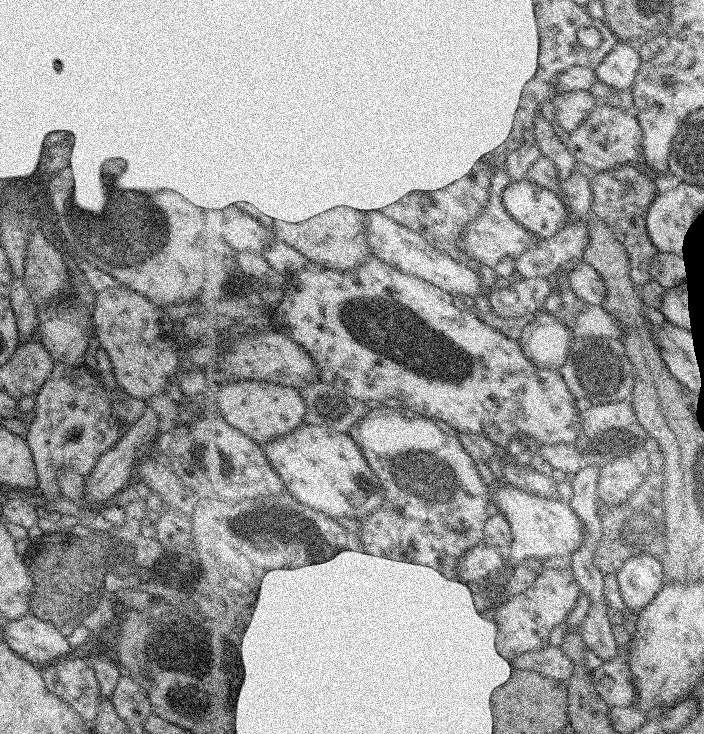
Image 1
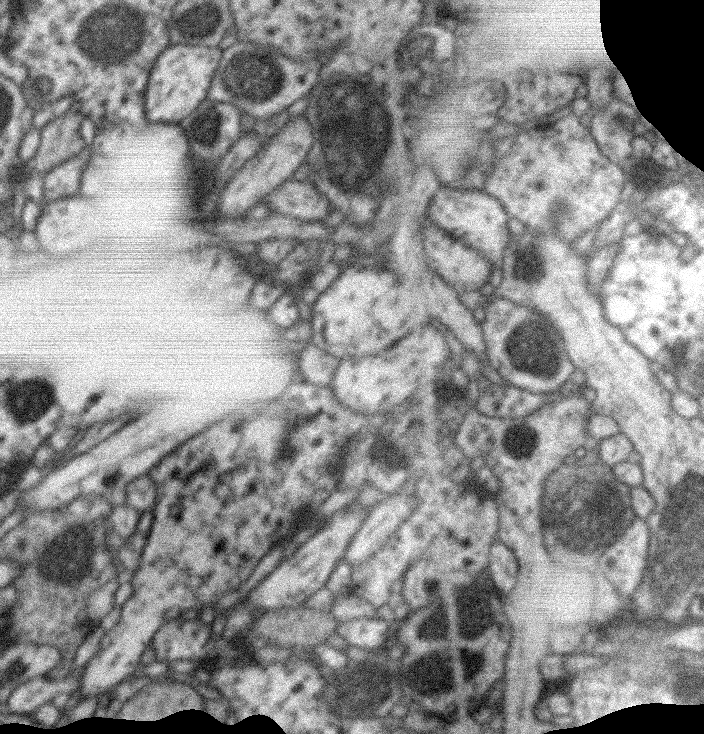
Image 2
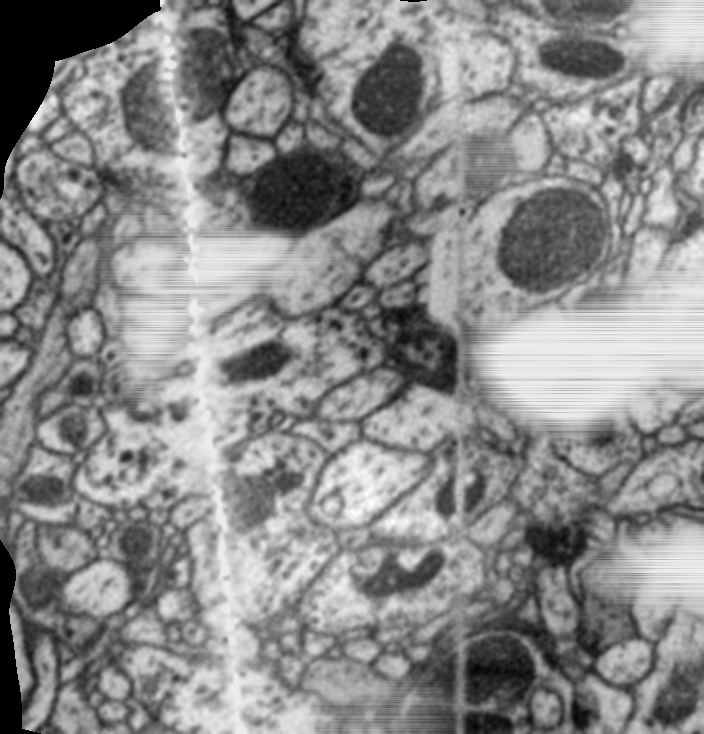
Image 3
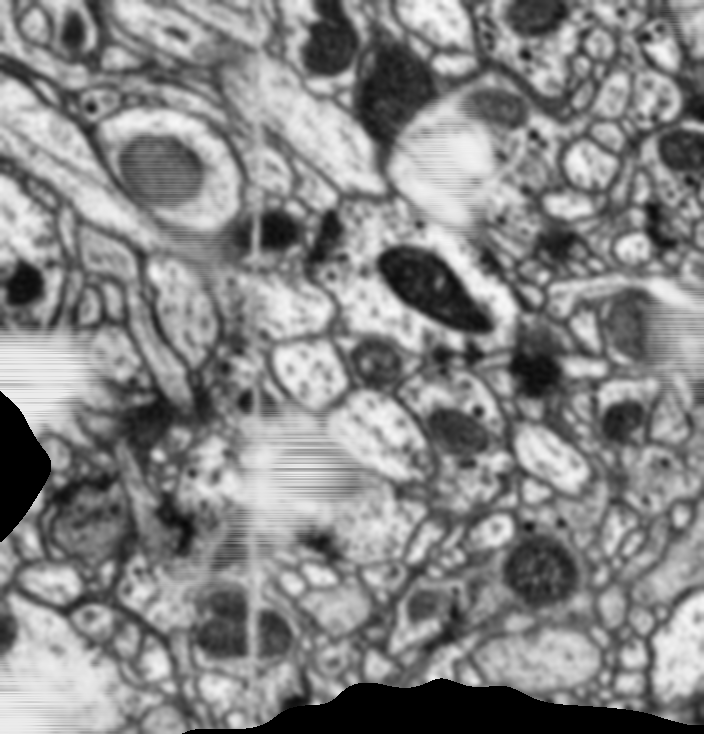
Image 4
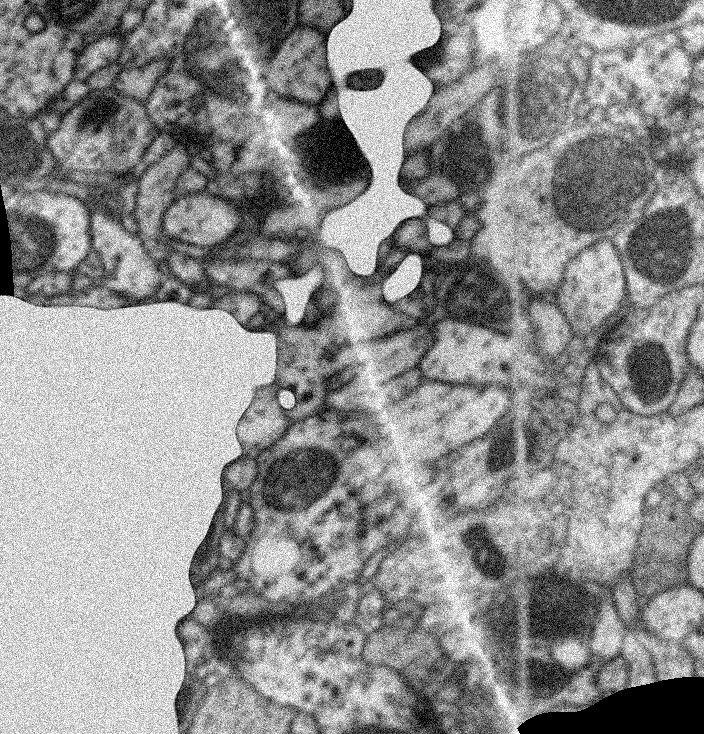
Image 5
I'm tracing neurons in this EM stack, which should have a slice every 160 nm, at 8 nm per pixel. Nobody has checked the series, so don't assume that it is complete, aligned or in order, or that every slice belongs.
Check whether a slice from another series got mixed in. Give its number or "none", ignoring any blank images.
none

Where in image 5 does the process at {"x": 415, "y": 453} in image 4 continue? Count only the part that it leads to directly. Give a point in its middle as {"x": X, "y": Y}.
{"x": 438, "y": 417}

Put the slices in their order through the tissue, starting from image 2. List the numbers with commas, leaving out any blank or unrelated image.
2, 5, 3, 1, 4

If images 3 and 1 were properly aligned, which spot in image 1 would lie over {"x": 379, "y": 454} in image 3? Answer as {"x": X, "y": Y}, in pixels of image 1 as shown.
{"x": 293, "y": 433}

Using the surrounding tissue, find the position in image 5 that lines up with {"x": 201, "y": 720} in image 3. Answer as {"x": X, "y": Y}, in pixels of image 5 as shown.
{"x": 268, "y": 666}

